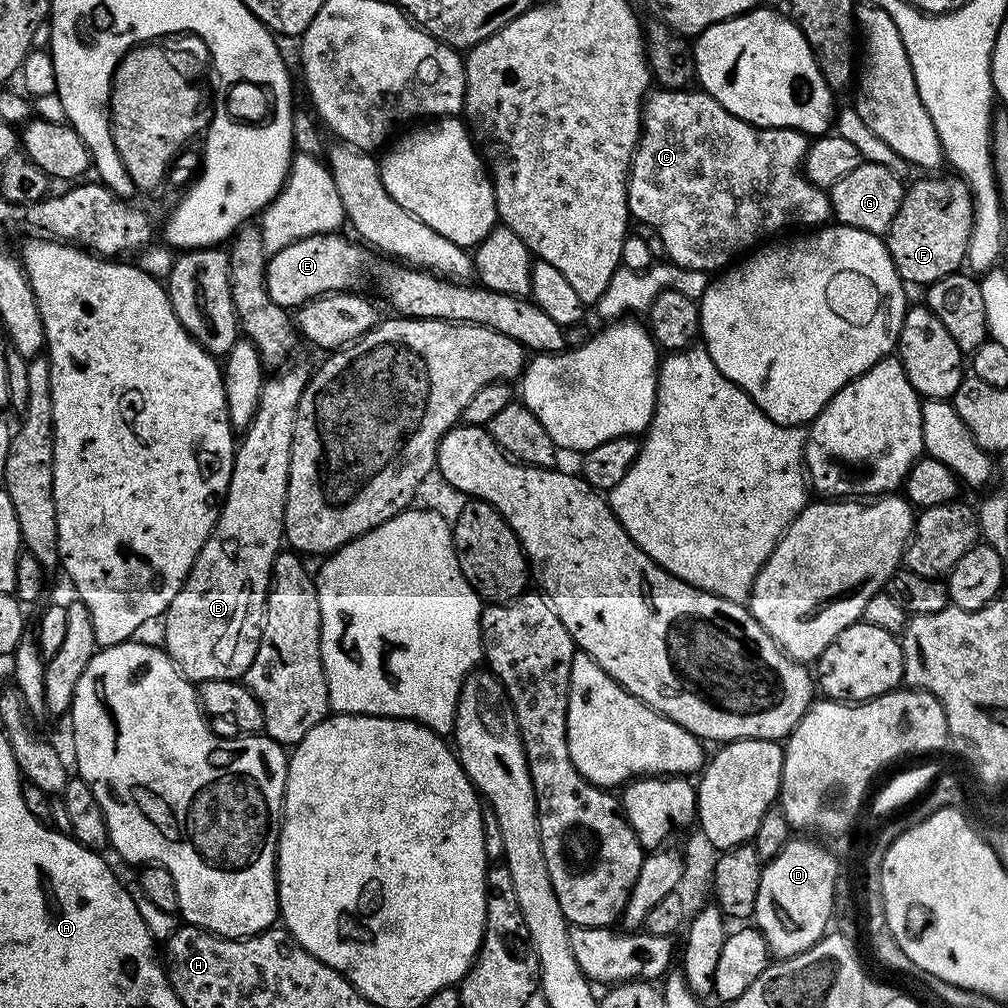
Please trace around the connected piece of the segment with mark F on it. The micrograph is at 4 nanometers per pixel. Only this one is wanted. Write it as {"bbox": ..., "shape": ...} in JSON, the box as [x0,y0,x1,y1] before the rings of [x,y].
{"bbox":[886,174,974,286],"shape":[[[928,174],[925,175],[928,176],[925,180],[916,180],[913,184],[907,185],[902,202],[898,206],[898,214],[886,233],[888,253],[892,255],[892,261],[898,270],[900,279],[908,286],[912,284],[927,286],[961,271],[968,255],[968,243],[974,222],[972,191],[968,189],[967,182],[961,180],[959,175],[936,175],[940,174]]]}

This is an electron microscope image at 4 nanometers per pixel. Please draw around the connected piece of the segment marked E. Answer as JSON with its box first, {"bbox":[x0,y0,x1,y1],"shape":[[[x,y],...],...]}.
{"bbox":[264,235,567,354],"shape":[[[342,235],[302,237],[284,249],[278,250],[277,253],[269,255],[264,285],[272,301],[285,310],[296,310],[301,304],[313,300],[316,296],[355,289],[357,287],[355,284],[364,275],[368,275],[370,279],[376,280],[381,294],[400,311],[397,313],[401,317],[481,324],[498,330],[498,334],[514,337],[525,349],[534,350],[533,352],[538,354],[560,352],[565,349],[567,337],[563,327],[529,299],[491,292],[483,286],[467,288],[469,286],[467,283],[453,282],[451,279],[436,275],[435,272],[381,258],[369,251],[363,243],[355,239],[347,240]]]}

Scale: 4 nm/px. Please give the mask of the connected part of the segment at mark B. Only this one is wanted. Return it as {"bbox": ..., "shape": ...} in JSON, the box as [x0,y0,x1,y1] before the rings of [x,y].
{"bbox":[162,364,310,682],"shape":[[[294,364],[265,379],[258,410],[251,426],[243,433],[244,440],[242,436],[236,450],[230,486],[227,496],[224,497],[220,516],[208,536],[208,541],[202,546],[194,566],[189,570],[188,577],[184,579],[184,585],[180,587],[178,594],[174,594],[174,602],[170,602],[162,617],[163,647],[181,673],[193,682],[240,680],[250,662],[254,662],[260,645],[260,631],[264,628],[268,607],[268,585],[272,582],[272,563],[276,553],[281,551],[284,540],[284,507],[298,402],[310,379],[309,369]]]}

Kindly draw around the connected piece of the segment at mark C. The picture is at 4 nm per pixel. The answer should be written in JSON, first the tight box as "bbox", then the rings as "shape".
{"bbox":[628,90,833,274],"shape":[[[656,90],[645,99],[640,141],[632,156],[632,168],[628,171],[628,211],[631,219],[633,221],[641,220],[646,227],[653,228],[656,231],[656,236],[660,239],[660,244],[664,247],[668,254],[667,259],[671,263],[690,270],[716,274],[727,269],[741,254],[755,249],[761,242],[772,238],[767,238],[767,236],[772,236],[775,232],[782,231],[783,228],[792,228],[795,224],[801,224],[804,227],[801,229],[815,230],[827,225],[833,219],[832,203],[828,201],[827,191],[819,188],[817,184],[810,183],[804,176],[804,156],[808,152],[810,143],[809,137],[805,133],[796,132],[792,128],[758,128],[755,124],[747,124],[742,118],[730,114],[730,110],[723,108],[707,92],[703,90],[692,91]]]}

